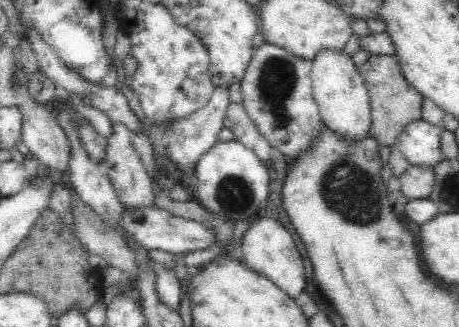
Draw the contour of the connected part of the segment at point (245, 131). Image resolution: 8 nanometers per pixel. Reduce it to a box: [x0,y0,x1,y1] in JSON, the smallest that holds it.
[225,102,271,164]

